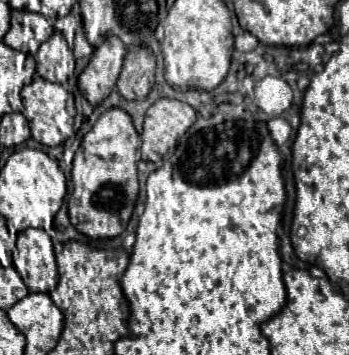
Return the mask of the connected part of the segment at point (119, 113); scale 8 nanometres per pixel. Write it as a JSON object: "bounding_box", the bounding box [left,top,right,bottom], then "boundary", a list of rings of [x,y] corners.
{"bounding_box":[68,108,140,238],"boundary":[[[110,108],[100,114],[88,134],[84,134],[80,148],[74,156],[72,184],[74,192],[68,202],[70,220],[88,238],[114,238],[124,232],[124,224],[130,220],[136,198],[136,150],[140,148],[138,132],[132,118],[122,108]]]}

